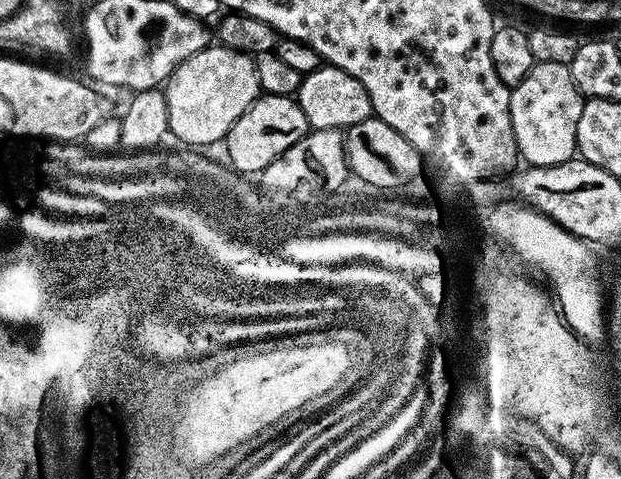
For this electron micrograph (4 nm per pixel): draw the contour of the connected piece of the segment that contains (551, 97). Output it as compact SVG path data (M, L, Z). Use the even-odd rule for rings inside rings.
M534 62L531 73L509 92L509 112L517 150L526 164L550 167L574 158L583 96L563 63Z

